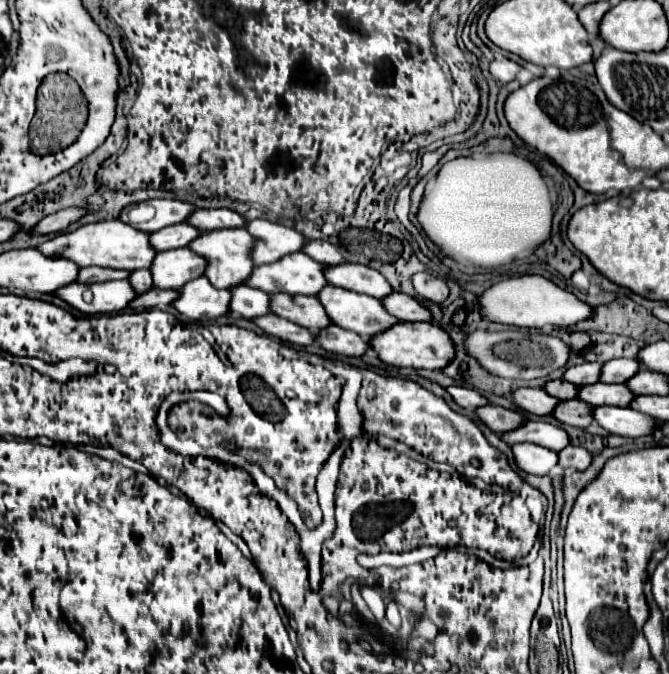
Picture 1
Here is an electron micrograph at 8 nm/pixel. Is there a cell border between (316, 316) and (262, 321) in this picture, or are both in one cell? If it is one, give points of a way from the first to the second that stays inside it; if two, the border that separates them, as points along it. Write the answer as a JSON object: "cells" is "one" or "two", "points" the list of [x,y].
{"cells":"two","points":[[270,313],[315,332]]}

